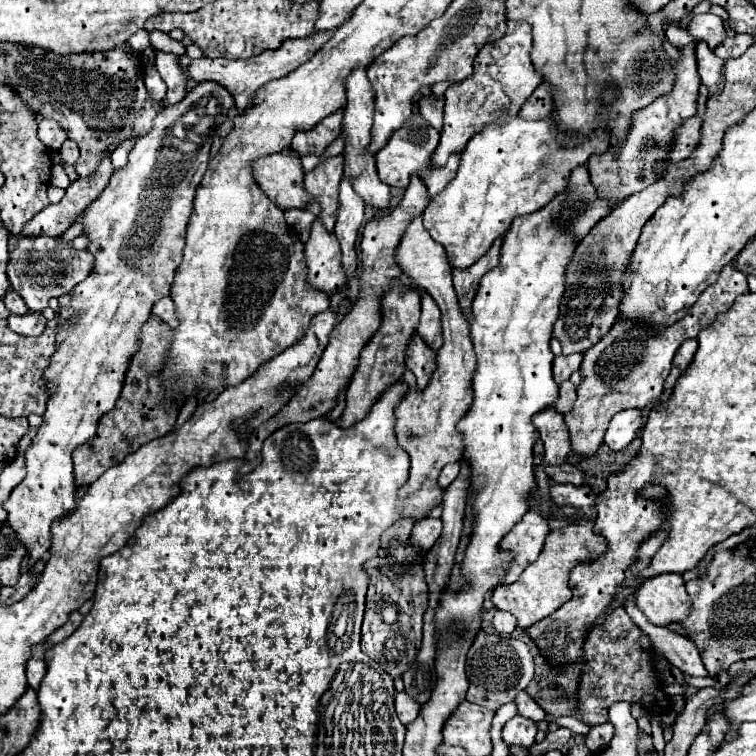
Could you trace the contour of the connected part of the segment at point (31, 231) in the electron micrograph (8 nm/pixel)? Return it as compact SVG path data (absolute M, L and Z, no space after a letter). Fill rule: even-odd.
M106 157L98 165L98 171L96 173L92 173L88 177L80 177L78 181L74 181L66 189L66 197L58 205L50 205L50 207L46 207L46 211L40 211L30 221L30 225L24 227L22 235L40 235L40 233L44 233L44 235L60 237L62 233L66 233L66 229L106 189L106 185L110 183L112 171L114 171L114 167L112 167L110 159Z

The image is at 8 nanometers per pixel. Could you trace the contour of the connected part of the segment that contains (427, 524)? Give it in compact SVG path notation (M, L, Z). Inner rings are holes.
M428 517L428 519L422 519L422 521L418 521L414 525L410 541L414 545L418 545L420 549L428 551L436 543L436 539L440 537L440 533L442 533L442 521Z

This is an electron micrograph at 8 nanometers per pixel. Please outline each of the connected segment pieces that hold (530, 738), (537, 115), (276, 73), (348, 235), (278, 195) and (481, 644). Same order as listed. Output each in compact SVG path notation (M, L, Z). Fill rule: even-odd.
M517 714L504 725L504 729L502 729L502 739L504 739L508 745L532 747L536 733L538 733L536 723Z
M542 83L530 95L530 99L526 99L526 103L522 105L520 117L522 119L542 119L542 117L548 117L552 111L554 111L554 103L550 99L550 87Z
M332 31L330 33L314 33L314 35L308 35L304 39L288 39L276 51L264 51L258 57L238 59L238 61L234 61L234 59L210 59L210 57L194 59L188 65L188 73L198 83L200 81L214 81L214 83L226 87L236 101L236 109L246 109L248 105L252 105L252 99L254 99L254 93L258 87L262 87L264 83L268 83L272 79L280 79L280 77L288 75L290 71L294 71L296 67L300 67L302 63L306 63L330 37L332 37Z
M344 177L340 183L340 209L338 209L338 221L334 227L334 233L340 241L342 249L342 265L344 271L352 277L356 273L356 237L364 223L364 201L362 197L352 189L350 179Z
M274 153L254 163L254 179L270 201L286 209L306 209L312 201L304 189L304 169L296 153Z
M480 629L468 651L466 675L470 679L466 699L490 711L498 711L504 703L514 701L514 697L528 687L530 679L534 677L534 659L526 643L520 641L520 645L500 645L500 637L494 637L494 633L486 633L484 629Z

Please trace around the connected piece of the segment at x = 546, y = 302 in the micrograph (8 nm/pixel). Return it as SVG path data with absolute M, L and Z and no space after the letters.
M554 197L540 211L516 217L512 221L512 227L502 241L500 265L486 273L486 277L480 281L480 289L472 303L474 321L470 325L470 333L474 341L474 351L478 355L472 385L474 403L464 415L464 419L458 423L458 431L462 431L464 435L464 459L472 465L470 493L474 493L474 531L466 547L464 563L460 565L460 573L466 579L468 587L460 593L452 593L450 589L444 591L440 607L436 611L436 623L440 633L458 617L474 619L482 613L486 593L502 583L512 559L508 551L500 551L498 543L528 511L528 499L536 489L532 447L540 435L530 419L534 413L554 405L558 399L558 385L552 379L554 355L550 351L550 337L566 289L566 263L570 263L570 259L574 257L574 247L578 247L580 243L580 239L570 239L568 231L558 231L558 227L554 227L554 215L558 215L558 207L562 207L562 199Z

